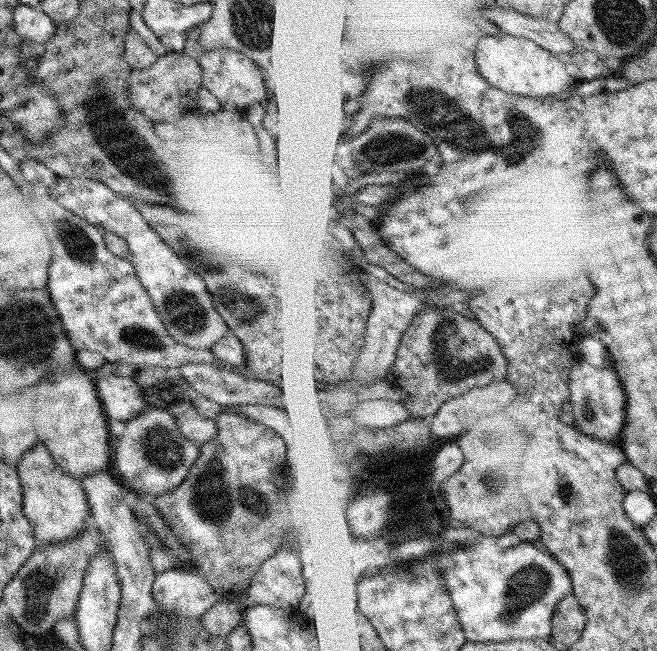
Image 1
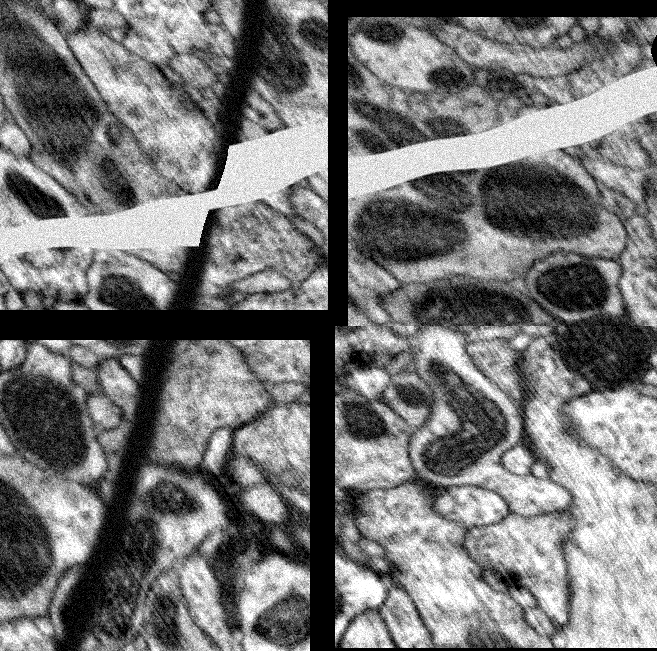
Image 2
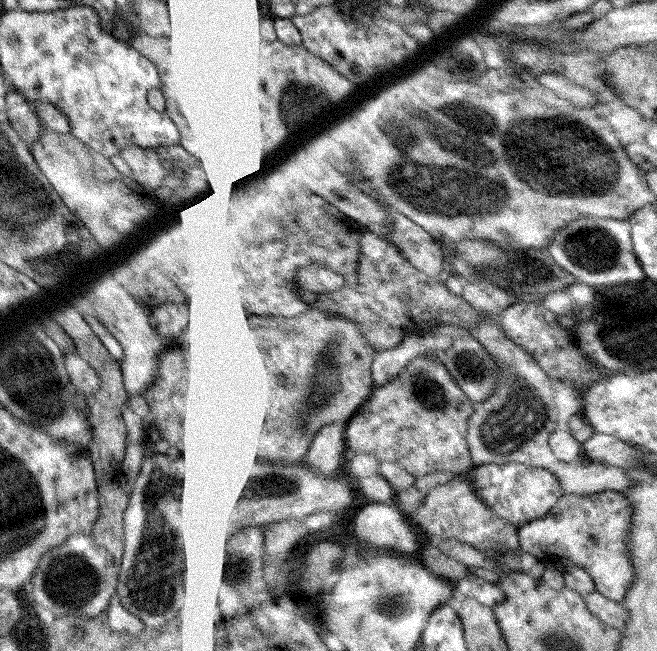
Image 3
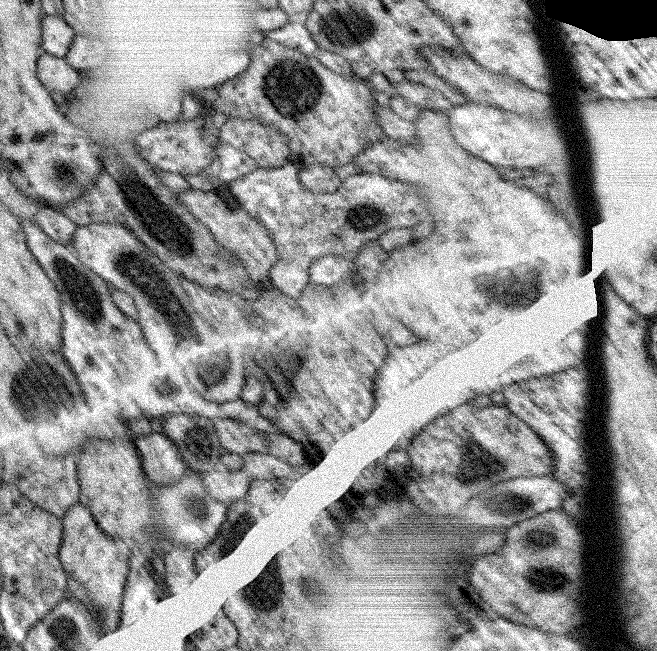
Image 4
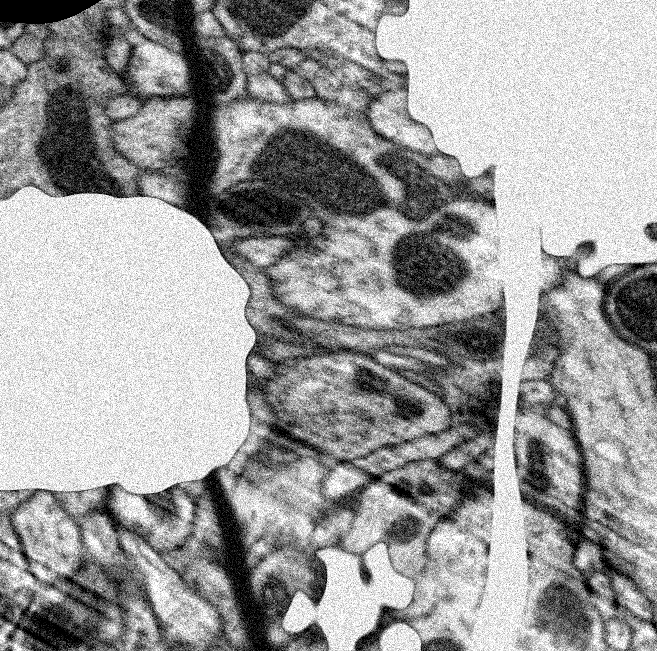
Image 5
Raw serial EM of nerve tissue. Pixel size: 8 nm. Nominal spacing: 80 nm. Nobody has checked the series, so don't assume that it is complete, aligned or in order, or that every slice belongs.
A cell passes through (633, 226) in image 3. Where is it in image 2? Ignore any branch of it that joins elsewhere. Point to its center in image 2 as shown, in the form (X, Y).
(644, 290)

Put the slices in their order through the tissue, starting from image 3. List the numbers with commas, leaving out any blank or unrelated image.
3, 2, 5, 1, 4

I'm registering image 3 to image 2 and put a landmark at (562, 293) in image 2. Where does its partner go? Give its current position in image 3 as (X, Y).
(579, 253)

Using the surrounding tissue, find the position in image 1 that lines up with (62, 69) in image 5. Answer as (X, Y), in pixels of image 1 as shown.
(85, 24)

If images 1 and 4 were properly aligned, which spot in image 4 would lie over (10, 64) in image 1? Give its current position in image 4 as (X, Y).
(26, 110)

